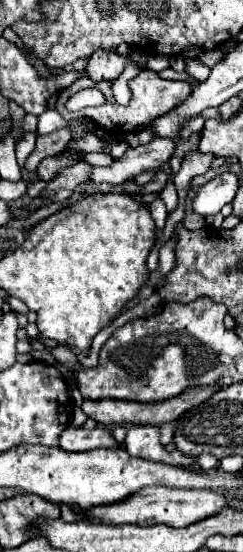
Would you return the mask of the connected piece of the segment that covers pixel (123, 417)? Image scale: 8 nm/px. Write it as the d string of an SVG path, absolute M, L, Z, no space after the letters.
M199 386L199 388L187 388L183 394L171 398L171 400L165 400L165 402L155 402L155 404L141 404L141 402L123 402L123 400L99 400L99 402L93 402L93 400L85 400L81 410L85 412L87 418L93 418L97 424L105 426L105 428L113 428L113 426L163 426L167 422L173 422L177 420L183 412L187 412L187 408L193 408L197 404L201 404L203 400L207 400L211 394L215 392L215 388L205 388L205 386Z

